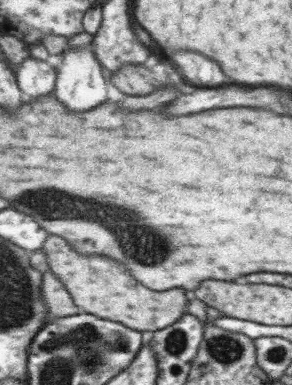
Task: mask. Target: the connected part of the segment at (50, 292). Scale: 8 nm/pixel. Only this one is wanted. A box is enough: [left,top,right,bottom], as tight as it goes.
[41,269,81,321]

